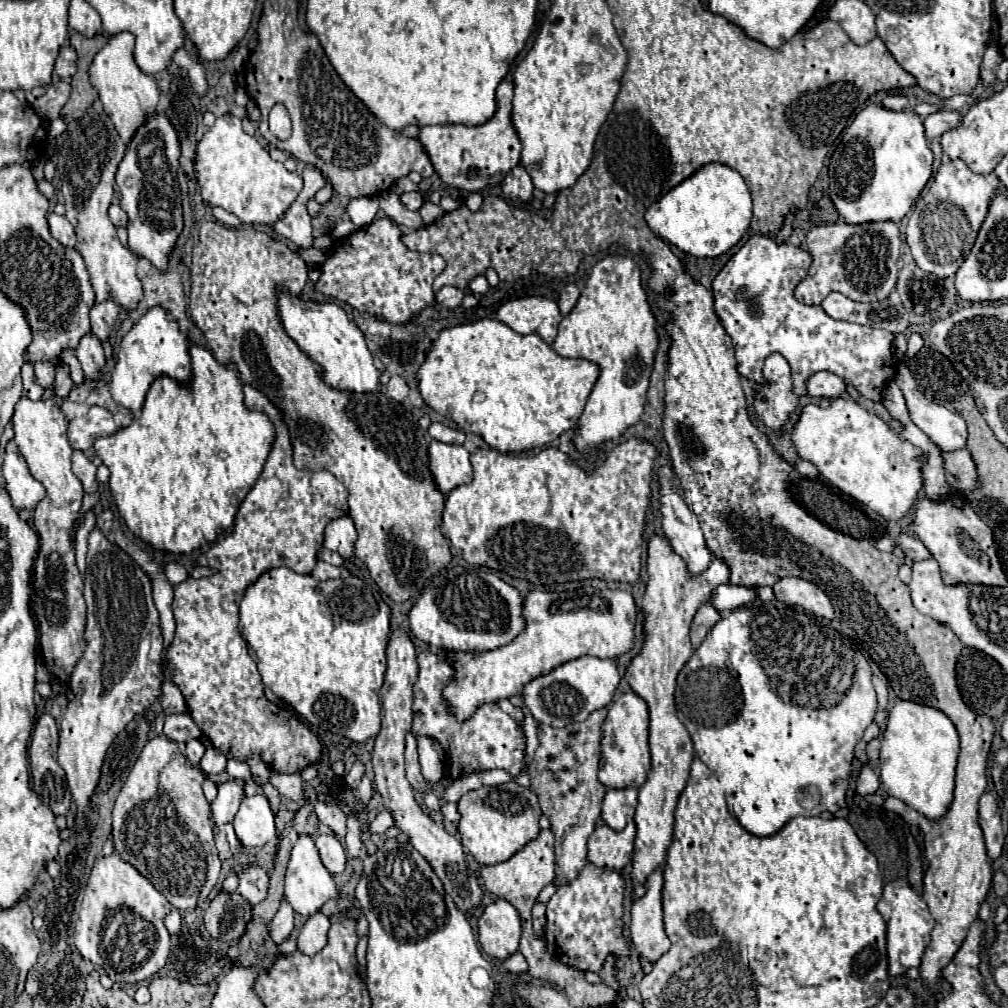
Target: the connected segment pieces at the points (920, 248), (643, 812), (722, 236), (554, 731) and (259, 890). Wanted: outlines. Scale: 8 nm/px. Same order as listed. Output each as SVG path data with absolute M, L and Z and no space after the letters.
M945 160L929 190L917 200L905 228L905 242L917 266L939 278L953 278L975 242L993 192L995 188L987 176L971 172L961 160Z
M653 536L647 548L647 590L643 596L643 608L647 612L645 620L645 646L643 652L633 658L627 668L627 682L633 692L639 694L649 706L649 746L653 768L647 776L647 782L639 788L639 806L635 812L637 838L633 852L633 896L641 896L645 892L645 878L665 862L667 848L673 840L673 812L677 808L677 800L685 788L689 766L693 760L693 742L689 738L687 728L679 722L673 702L675 680L681 668L693 654L689 642L689 626L711 590L723 582L729 582L731 570L725 560L715 558L709 568L697 576L689 578L685 562L669 548L669 542L661 536Z
M707 164L689 176L645 212L649 228L679 250L697 258L715 258L733 248L751 222L751 194L741 178L729 166Z
M607 708L593 712L585 722L571 724L565 728L539 726L539 748L535 750L529 766L531 788L539 796L543 814L551 822L555 834L555 882L571 882L587 864L587 838L593 832L601 814L601 802L607 786L597 778L597 766L601 758L601 724L607 716Z
M243 864L233 874L239 878L237 892L249 904L261 904L269 896L269 874L259 864Z

